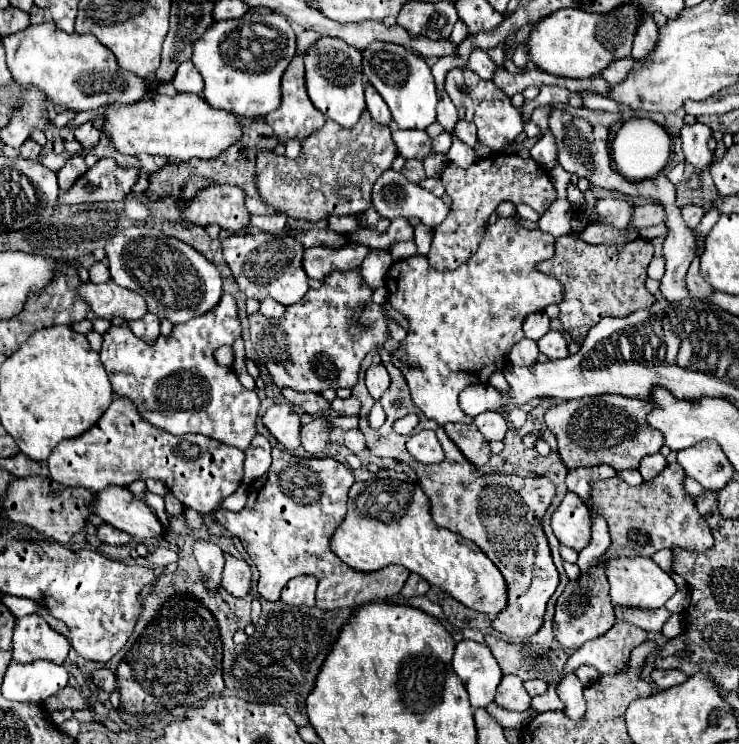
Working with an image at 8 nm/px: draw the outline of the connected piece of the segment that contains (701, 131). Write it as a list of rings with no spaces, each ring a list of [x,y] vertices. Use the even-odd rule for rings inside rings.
[[[702,123],[696,125],[684,125],[680,131],[682,139],[682,151],[686,155],[686,163],[694,165],[696,173],[686,181],[688,189],[700,189],[702,187],[702,171],[706,171],[712,163],[712,153],[708,149],[708,139],[712,137],[712,129],[708,129]]]

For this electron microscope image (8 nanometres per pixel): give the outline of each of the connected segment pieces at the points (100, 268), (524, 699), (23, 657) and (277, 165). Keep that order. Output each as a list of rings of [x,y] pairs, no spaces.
[[[104,261],[94,263],[94,267],[90,269],[90,281],[92,283],[106,283],[110,279],[110,269]]]
[[[504,675],[498,685],[494,703],[508,711],[526,711],[526,709],[530,709],[530,695],[526,693],[526,689],[518,677]]]
[[[32,613],[16,621],[14,629],[14,661],[32,663],[38,659],[62,665],[68,657],[70,643],[64,635],[56,633],[40,615]]]
[[[368,111],[350,129],[326,121],[320,131],[304,139],[304,153],[298,159],[292,161],[274,151],[262,151],[256,157],[260,197],[274,209],[288,213],[288,217],[312,223],[332,215],[358,215],[372,205],[372,185],[384,169],[390,169],[396,155],[390,127],[376,123]]]

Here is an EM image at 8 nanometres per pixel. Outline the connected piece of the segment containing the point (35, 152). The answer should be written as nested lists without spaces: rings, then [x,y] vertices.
[[[30,139],[30,141],[26,141],[18,151],[20,151],[20,157],[22,157],[22,159],[38,159],[38,155],[40,155],[40,145]]]

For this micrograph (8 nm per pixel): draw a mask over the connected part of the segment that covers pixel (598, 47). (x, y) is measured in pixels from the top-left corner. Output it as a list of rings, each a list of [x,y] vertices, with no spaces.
[[[634,3],[622,5],[620,9],[604,15],[584,13],[580,9],[558,9],[552,15],[544,17],[530,33],[526,43],[530,61],[550,75],[570,79],[594,77],[602,73],[602,69],[608,67],[614,59],[630,57],[636,25],[640,23],[640,13],[642,9]]]

